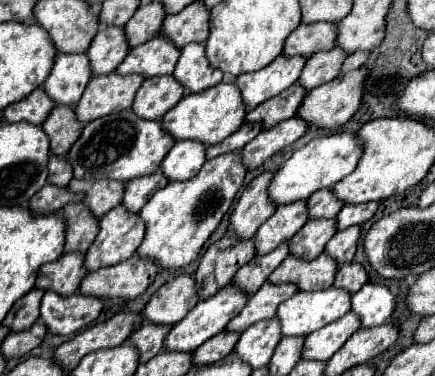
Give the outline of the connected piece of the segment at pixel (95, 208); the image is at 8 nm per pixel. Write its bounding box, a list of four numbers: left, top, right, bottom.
[69,179,125,217]

